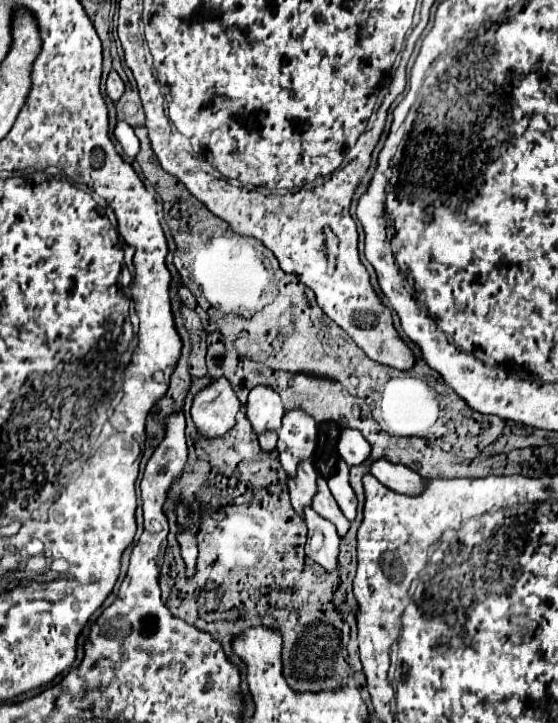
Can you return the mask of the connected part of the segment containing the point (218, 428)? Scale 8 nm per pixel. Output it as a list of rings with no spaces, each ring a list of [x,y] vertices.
[[[225,378],[213,380],[201,390],[191,406],[191,416],[201,436],[213,440],[227,434],[235,426],[235,416],[241,408],[239,404],[241,402]]]

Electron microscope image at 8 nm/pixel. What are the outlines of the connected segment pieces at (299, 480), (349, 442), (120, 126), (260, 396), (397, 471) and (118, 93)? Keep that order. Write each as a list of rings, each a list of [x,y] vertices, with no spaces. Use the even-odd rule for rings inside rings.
[[[305,460],[297,476],[289,478],[289,494],[291,494],[291,504],[295,512],[303,518],[305,516],[303,510],[313,504],[313,498],[317,494],[317,472],[311,460]]]
[[[343,430],[337,448],[339,448],[341,458],[343,458],[349,466],[359,466],[359,464],[363,464],[363,462],[369,458],[369,454],[371,454],[369,442],[367,442],[357,430]]]
[[[117,122],[117,126],[115,126],[115,138],[117,138],[117,142],[121,144],[121,148],[125,150],[125,154],[127,156],[131,156],[131,158],[135,158],[137,154],[139,154],[139,140],[137,140],[137,136],[135,136],[135,132],[133,132],[133,128],[127,124],[127,122]]]
[[[255,386],[249,392],[249,400],[247,400],[247,420],[251,422],[255,434],[269,432],[269,430],[277,432],[281,428],[281,418],[283,418],[283,404],[281,404],[279,394],[269,386]]]
[[[387,460],[373,462],[371,474],[387,488],[391,488],[399,494],[409,494],[409,496],[421,494],[427,484],[427,480],[423,476],[419,476],[415,470],[401,466],[401,464],[391,464]]]
[[[115,70],[109,72],[105,86],[107,86],[107,94],[109,94],[109,98],[111,98],[113,102],[117,102],[117,100],[123,96],[123,92],[125,92],[125,84],[123,84],[121,76],[119,76]]]

